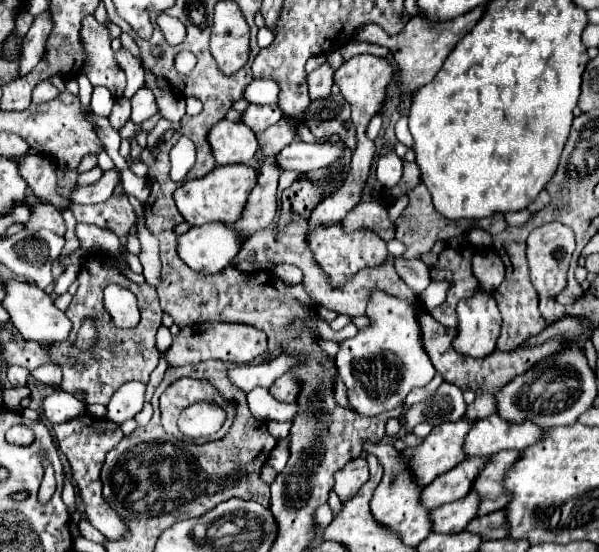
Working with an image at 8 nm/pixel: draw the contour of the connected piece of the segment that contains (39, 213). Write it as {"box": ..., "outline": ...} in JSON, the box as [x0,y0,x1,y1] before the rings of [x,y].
{"box":[18,201,66,235],"outline":[[[24,201],[24,203],[18,203],[18,205],[26,205],[26,207],[30,209],[30,225],[26,225],[28,229],[34,229],[34,231],[36,231],[36,229],[46,227],[46,229],[58,233],[58,235],[64,235],[64,233],[66,233],[62,213],[60,213],[56,207],[52,207],[52,205],[42,205],[42,203],[38,203],[38,205],[28,205],[26,201]]]}

